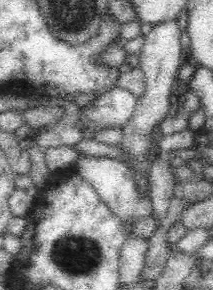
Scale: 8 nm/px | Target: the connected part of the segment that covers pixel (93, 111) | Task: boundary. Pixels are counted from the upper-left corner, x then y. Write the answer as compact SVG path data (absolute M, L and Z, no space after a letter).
M115 85L82 108L78 117L84 119L84 125L98 125L102 129L122 128L131 119L137 100L133 93Z

